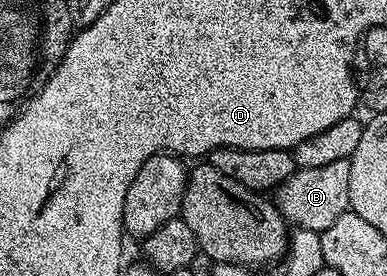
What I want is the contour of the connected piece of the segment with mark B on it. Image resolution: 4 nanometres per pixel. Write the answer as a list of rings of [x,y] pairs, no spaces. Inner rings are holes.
[[[348,160],[328,163],[323,167],[297,169],[275,190],[275,204],[290,226],[322,233],[350,210],[349,188],[351,167]]]

